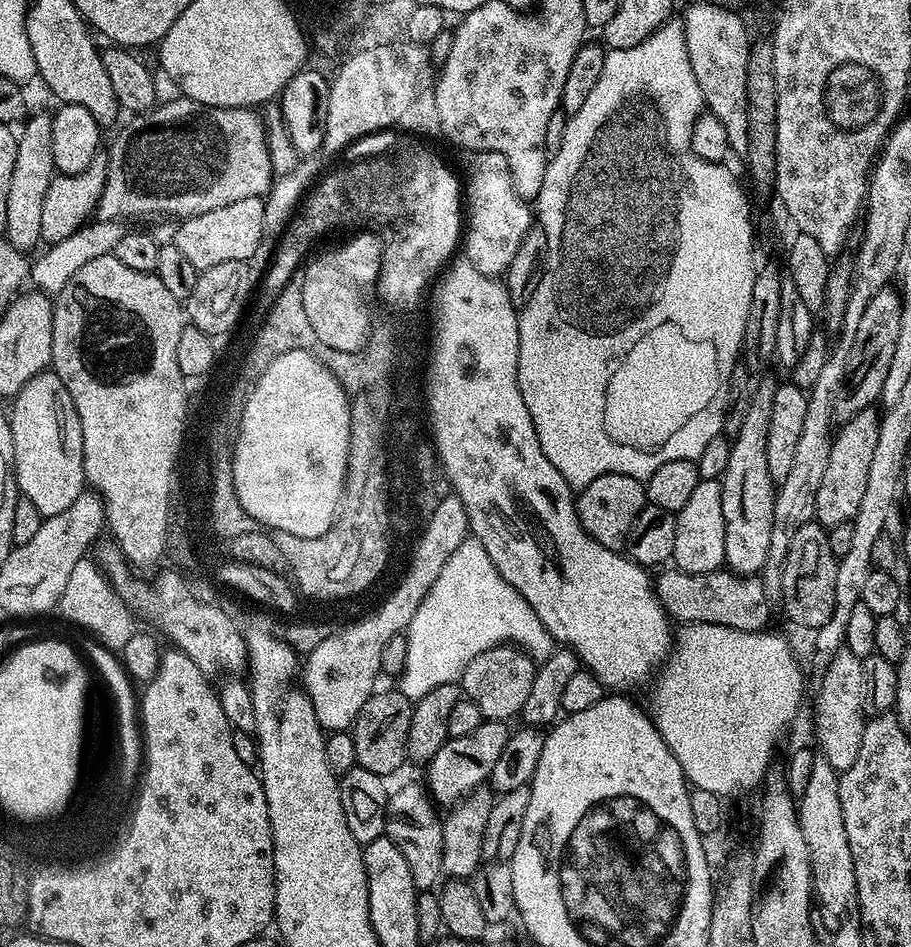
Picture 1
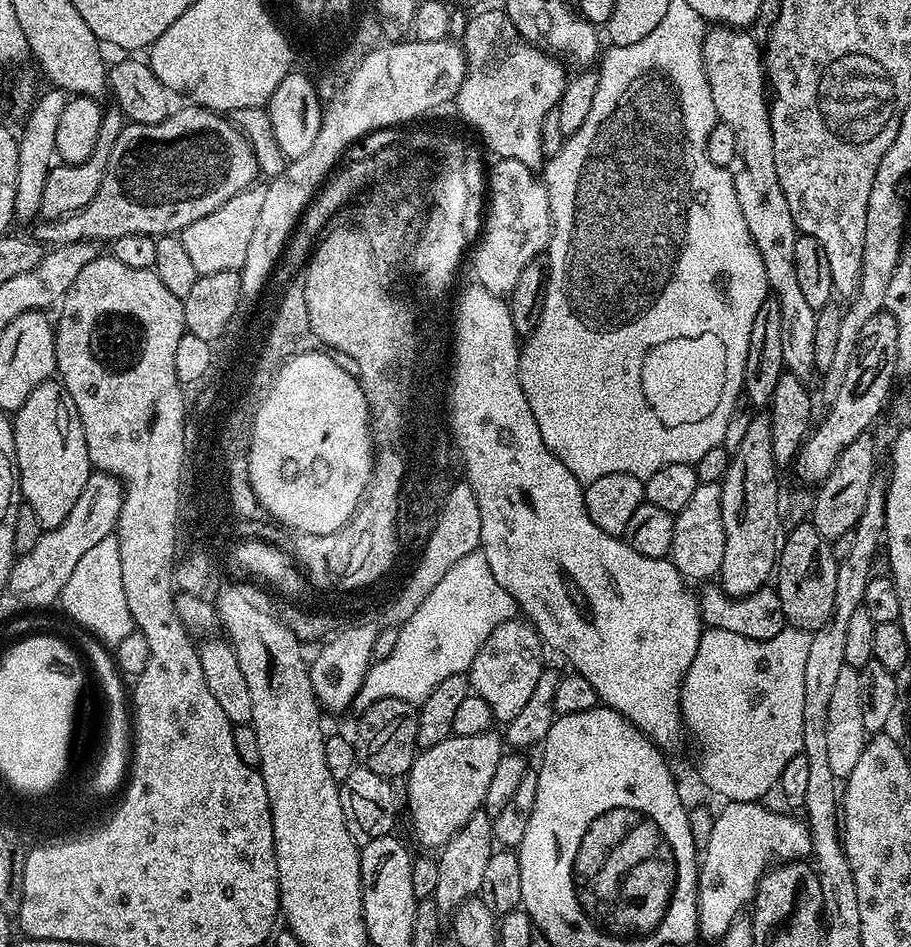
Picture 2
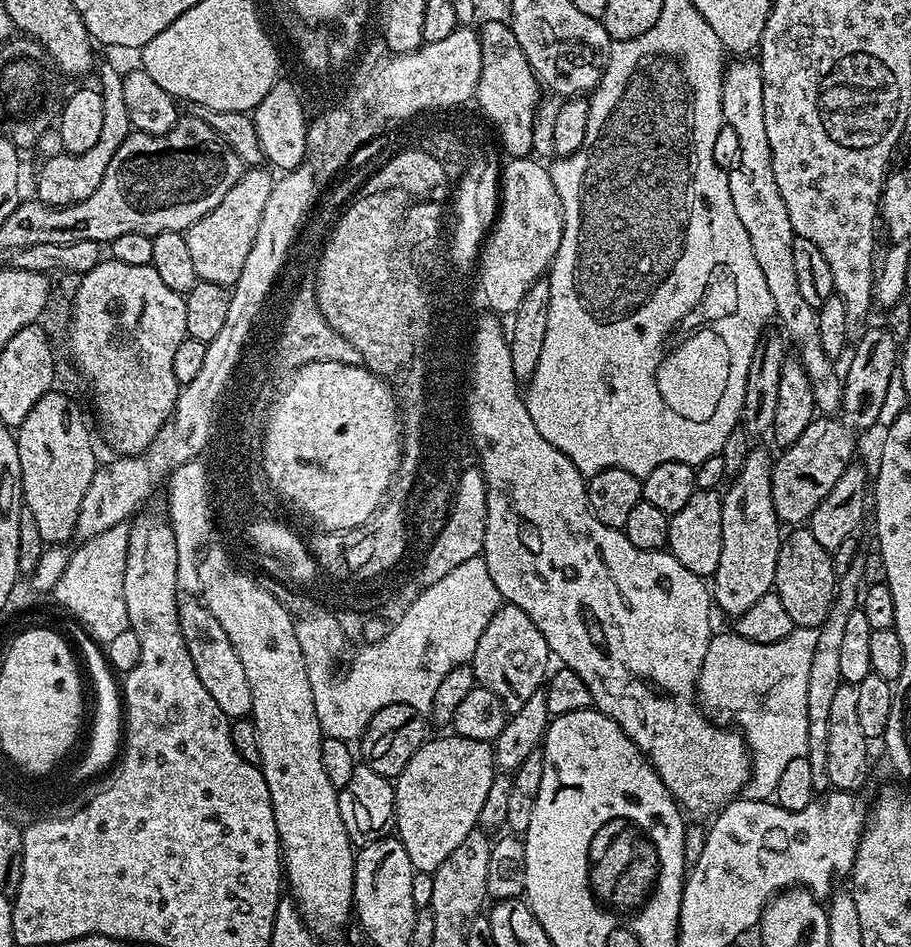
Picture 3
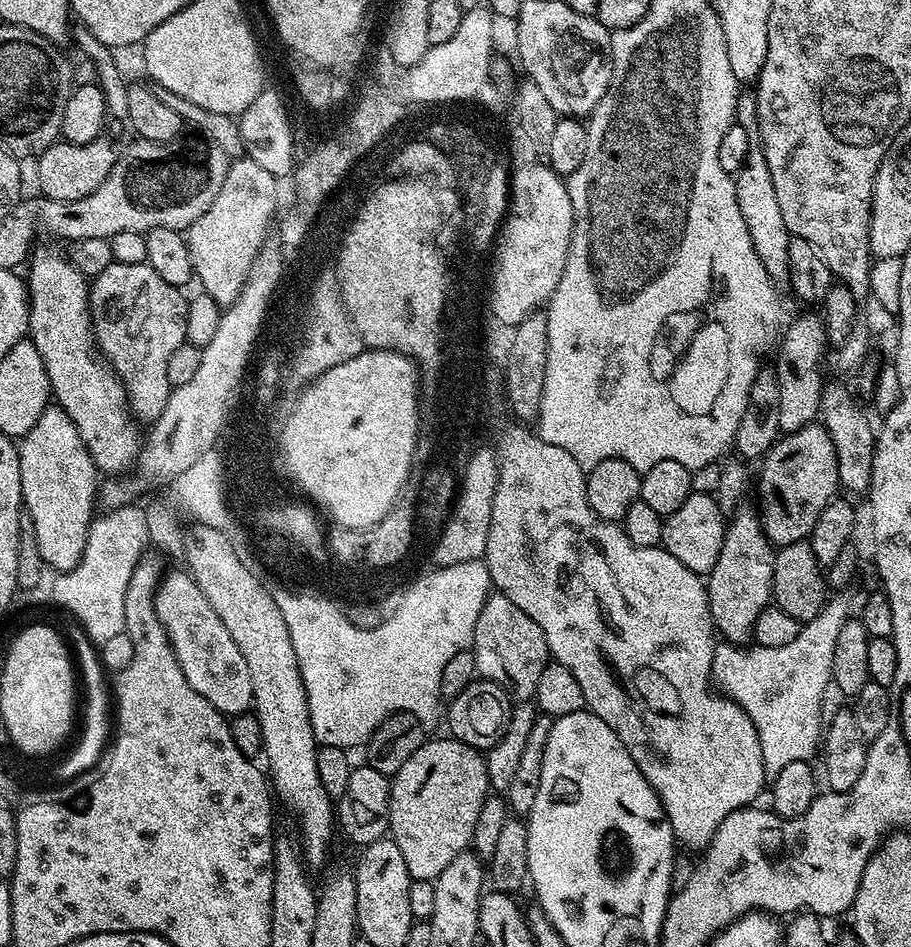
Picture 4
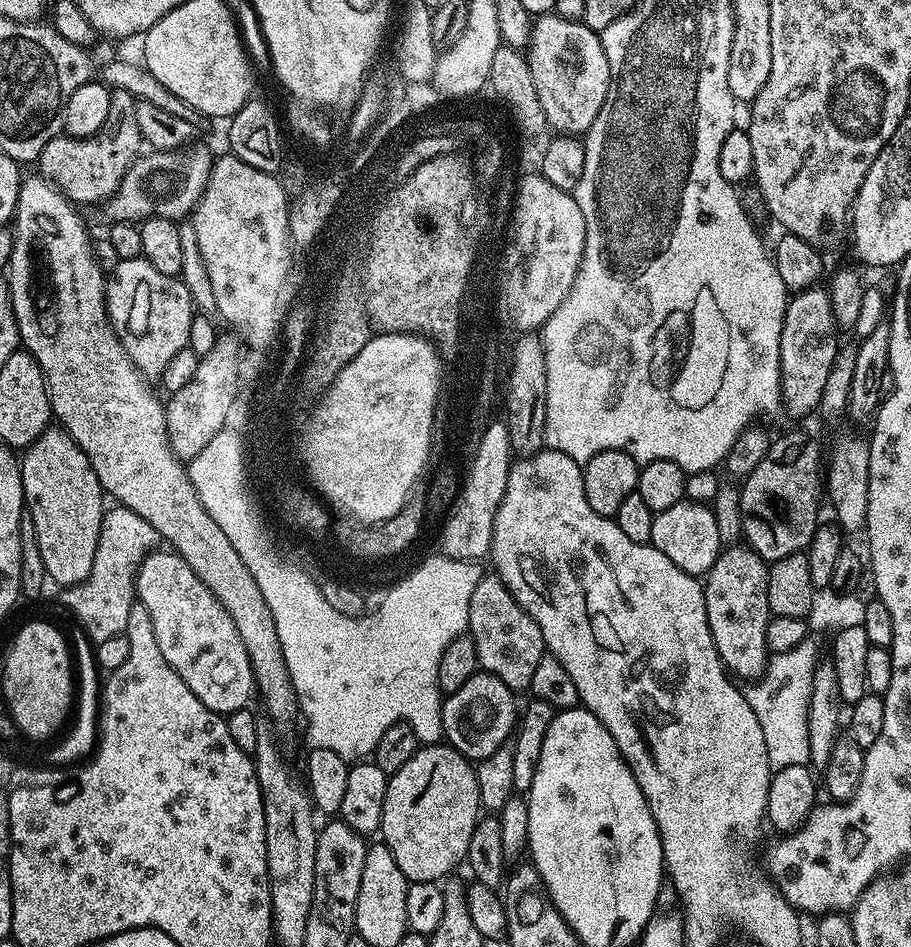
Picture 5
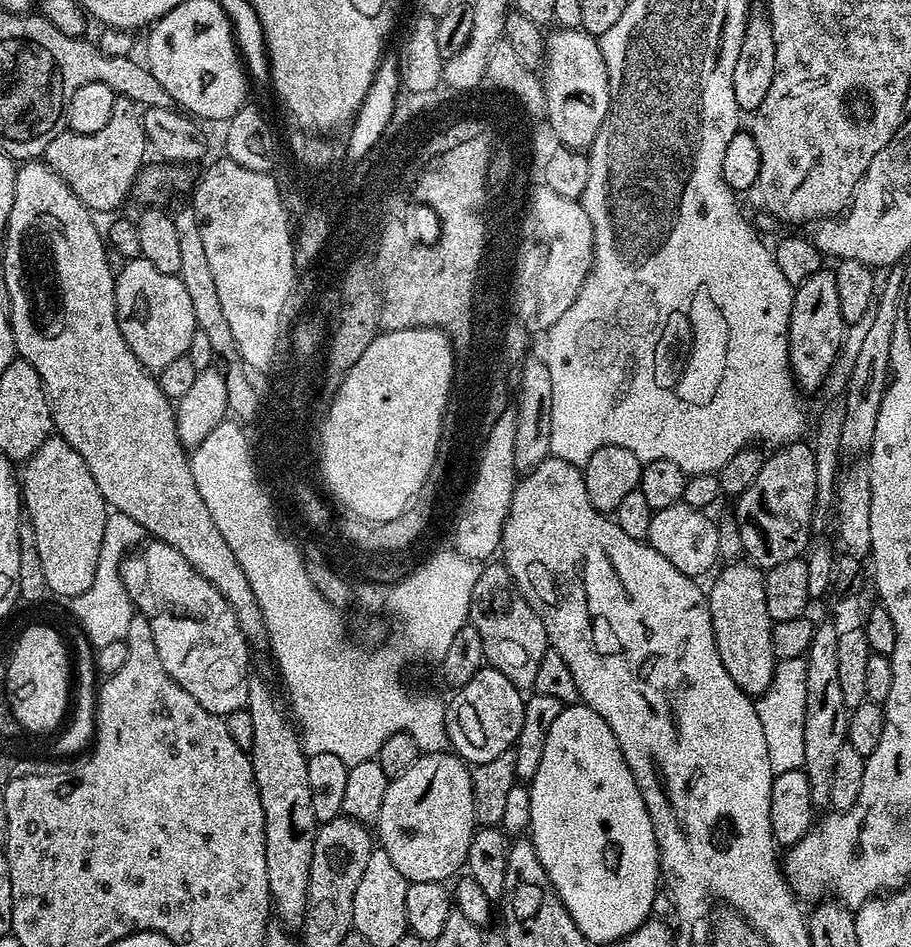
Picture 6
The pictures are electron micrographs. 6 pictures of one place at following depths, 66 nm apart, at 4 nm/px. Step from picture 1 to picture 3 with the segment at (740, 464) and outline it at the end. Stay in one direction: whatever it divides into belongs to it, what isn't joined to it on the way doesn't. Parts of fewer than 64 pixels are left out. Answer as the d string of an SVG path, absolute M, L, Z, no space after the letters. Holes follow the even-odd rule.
M754 449L732 485L722 492L722 558L718 558L718 570L710 578L710 591L715 607L729 618L750 610L762 594L773 591L776 583L782 525L772 497L773 463L766 449Z

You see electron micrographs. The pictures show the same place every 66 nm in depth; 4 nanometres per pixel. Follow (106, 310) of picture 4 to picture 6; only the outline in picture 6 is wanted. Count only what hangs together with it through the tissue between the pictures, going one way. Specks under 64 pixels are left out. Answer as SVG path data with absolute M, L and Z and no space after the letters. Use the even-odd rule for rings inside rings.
M143 258L127 261L123 267L115 273L118 326L138 362L146 369L159 370L187 353L198 330L190 294L186 294L179 276L162 274Z

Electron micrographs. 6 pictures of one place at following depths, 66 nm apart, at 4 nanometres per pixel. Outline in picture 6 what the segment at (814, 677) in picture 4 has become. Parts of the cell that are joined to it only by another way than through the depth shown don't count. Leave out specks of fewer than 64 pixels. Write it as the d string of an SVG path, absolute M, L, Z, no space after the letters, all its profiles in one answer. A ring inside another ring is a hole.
M804 658L780 660L776 673L767 690L755 701L758 719L762 721L762 730L766 734L766 750L770 750L770 766L773 773L786 770L801 770L806 762L806 738L804 723L806 722L806 678L808 662Z

